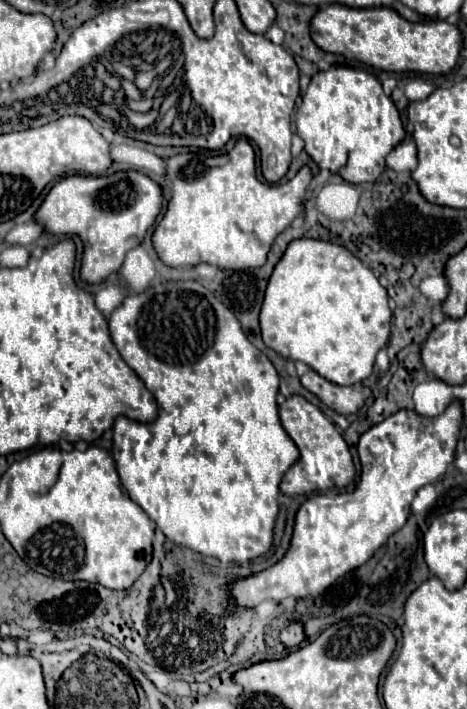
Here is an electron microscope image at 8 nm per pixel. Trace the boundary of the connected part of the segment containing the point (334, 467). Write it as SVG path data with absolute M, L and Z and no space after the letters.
M292 395L280 405L280 421L286 433L292 437L292 441L300 449L298 463L282 479L280 491L284 495L296 497L296 495L312 493L312 491L344 489L350 483L354 483L356 469L352 463L352 455L348 451L348 445L344 437L336 431L336 427L324 417L324 413L316 405L312 405L300 395Z

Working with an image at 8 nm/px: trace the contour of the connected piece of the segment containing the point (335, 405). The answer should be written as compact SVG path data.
M308 371L306 375L300 377L300 381L324 405L328 405L330 409L334 409L340 415L356 413L364 405L364 401L370 397L370 389L364 387L362 383L356 383L356 385L350 385L350 387L342 387L342 385L330 383L322 375L318 375L316 371Z

